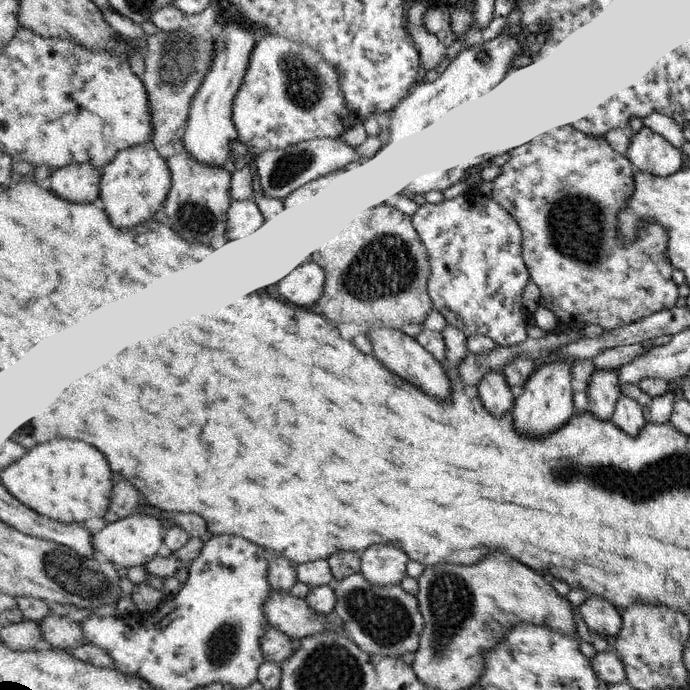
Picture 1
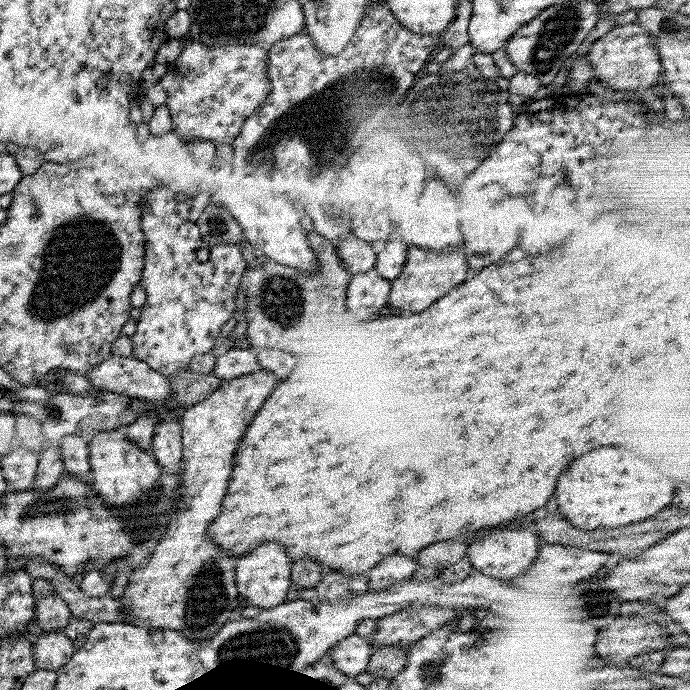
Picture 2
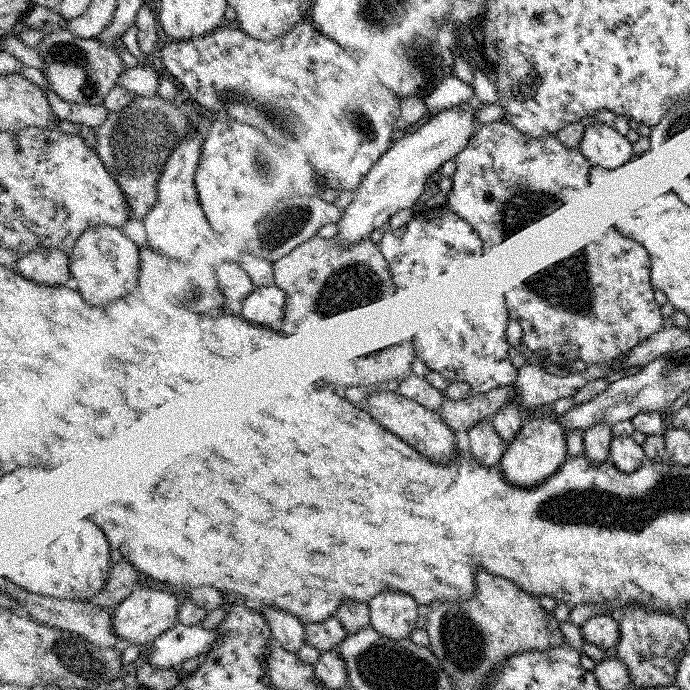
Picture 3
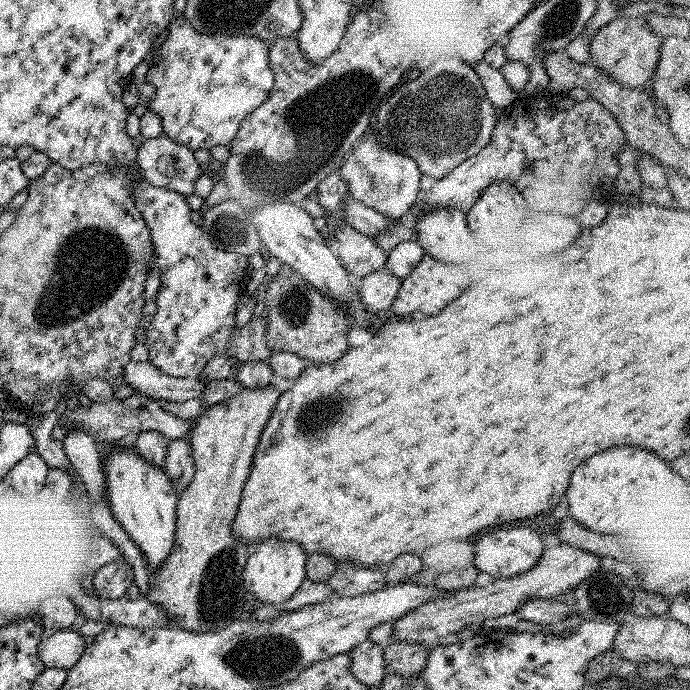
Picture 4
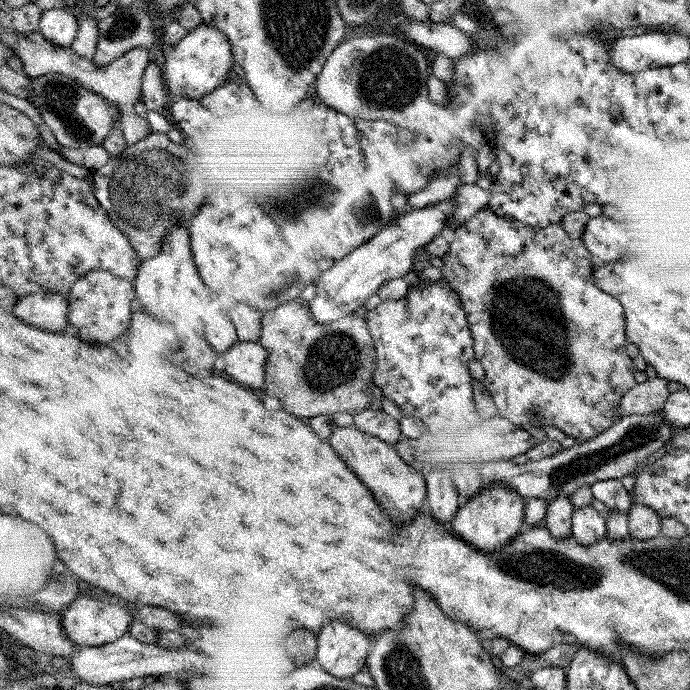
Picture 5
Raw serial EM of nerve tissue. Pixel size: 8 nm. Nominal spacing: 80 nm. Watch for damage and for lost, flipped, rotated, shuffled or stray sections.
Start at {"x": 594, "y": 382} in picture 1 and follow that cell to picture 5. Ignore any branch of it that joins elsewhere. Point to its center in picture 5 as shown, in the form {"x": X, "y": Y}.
{"x": 559, "y": 519}

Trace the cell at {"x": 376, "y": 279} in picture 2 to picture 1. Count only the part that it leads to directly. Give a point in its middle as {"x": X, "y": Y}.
{"x": 305, "y": 286}

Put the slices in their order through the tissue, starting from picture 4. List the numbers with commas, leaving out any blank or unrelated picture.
4, 2, 5, 3, 1

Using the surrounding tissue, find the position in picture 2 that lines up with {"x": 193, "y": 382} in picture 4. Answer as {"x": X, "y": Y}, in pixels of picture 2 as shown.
{"x": 183, "y": 379}

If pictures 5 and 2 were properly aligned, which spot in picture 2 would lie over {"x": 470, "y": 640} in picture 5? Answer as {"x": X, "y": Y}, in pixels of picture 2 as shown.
{"x": 137, "y": 574}

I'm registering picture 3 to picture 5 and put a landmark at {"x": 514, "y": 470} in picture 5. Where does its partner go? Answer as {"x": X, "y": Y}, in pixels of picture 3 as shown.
{"x": 551, "y": 416}

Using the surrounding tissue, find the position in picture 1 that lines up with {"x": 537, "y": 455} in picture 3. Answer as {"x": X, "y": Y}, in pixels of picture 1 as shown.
{"x": 544, "y": 419}

